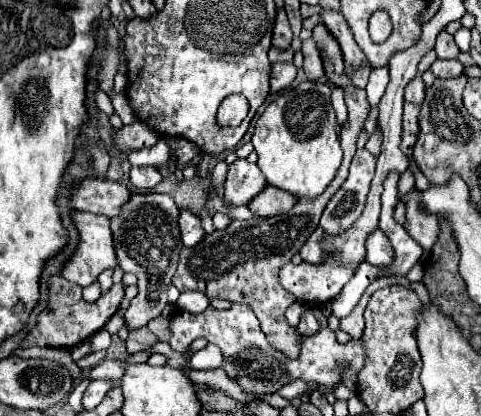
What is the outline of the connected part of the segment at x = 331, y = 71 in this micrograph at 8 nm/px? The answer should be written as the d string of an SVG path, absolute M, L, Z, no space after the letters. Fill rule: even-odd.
M319 22L313 28L313 40L317 42L321 56L323 56L323 64L325 64L325 72L329 76L329 80L341 88L345 88L347 84L347 76L343 76L343 54L339 48L339 42L333 38L333 34L327 30L327 26L323 22Z

